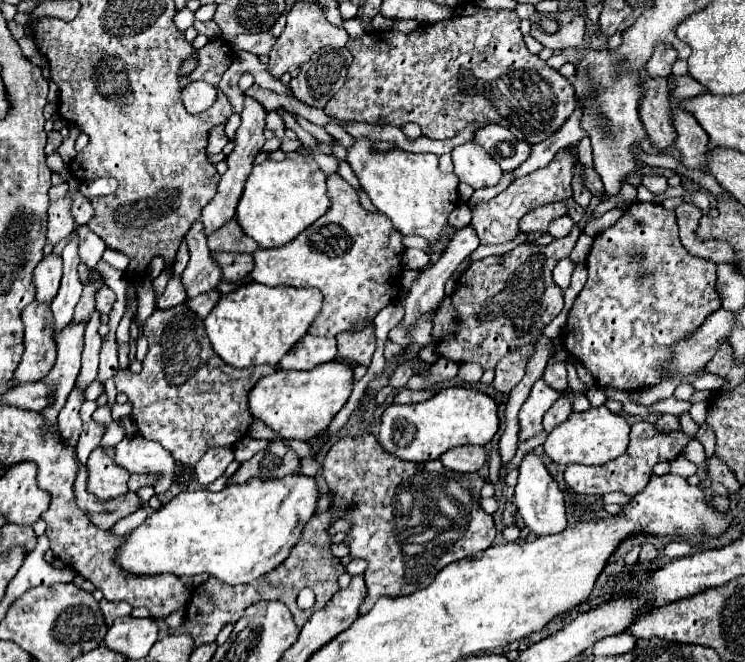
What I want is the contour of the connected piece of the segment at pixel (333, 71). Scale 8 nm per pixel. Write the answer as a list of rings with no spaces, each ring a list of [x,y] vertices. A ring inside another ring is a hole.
[[[347,49],[313,53],[299,69],[299,75],[289,83],[295,97],[305,105],[323,109],[325,103],[343,87],[351,61],[353,55]]]

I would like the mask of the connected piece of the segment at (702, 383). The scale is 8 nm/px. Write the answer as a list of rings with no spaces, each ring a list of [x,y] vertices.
[[[705,373],[697,381],[693,381],[693,387],[695,389],[717,389],[717,387],[721,387],[721,383],[725,383],[725,379],[721,379],[721,375]]]

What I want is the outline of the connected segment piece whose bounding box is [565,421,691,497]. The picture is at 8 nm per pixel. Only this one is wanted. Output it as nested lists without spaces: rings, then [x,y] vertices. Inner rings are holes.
[[[639,421],[631,425],[631,441],[627,451],[605,463],[605,465],[597,465],[597,467],[587,467],[587,465],[569,465],[565,469],[565,483],[575,491],[575,493],[583,493],[583,495],[595,495],[595,497],[603,497],[611,491],[621,491],[629,497],[635,497],[651,479],[653,467],[659,461],[671,461],[677,455],[681,455],[683,447],[689,443],[689,435],[685,435],[683,431],[675,431],[675,433],[655,433],[653,423],[647,421]]]

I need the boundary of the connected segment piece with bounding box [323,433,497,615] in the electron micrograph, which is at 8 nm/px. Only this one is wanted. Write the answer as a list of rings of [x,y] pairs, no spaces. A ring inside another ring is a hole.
[[[369,433],[357,435],[357,437],[343,437],[337,443],[331,445],[325,461],[323,461],[323,477],[329,485],[331,491],[331,507],[329,513],[337,515],[337,519],[347,519],[351,521],[351,527],[345,531],[345,541],[343,545],[349,547],[351,557],[355,559],[365,559],[369,563],[367,571],[363,573],[365,583],[367,583],[367,597],[363,605],[359,607],[359,615],[365,615],[367,611],[373,609],[375,601],[383,595],[397,597],[397,595],[411,595],[435,579],[435,575],[449,563],[477,555],[485,549],[489,549],[495,541],[495,523],[493,517],[487,515],[481,509],[481,487],[485,479],[479,473],[455,473],[445,469],[439,461],[427,461],[427,463],[409,463],[401,461],[395,455],[389,455],[383,451],[377,443],[377,439]],[[429,487],[441,487],[441,491],[449,491],[455,501],[457,501],[457,513],[455,517],[441,515],[437,511],[437,523],[435,519],[423,525],[423,531],[417,533],[417,507],[439,507],[435,499],[427,499],[425,493]]]

